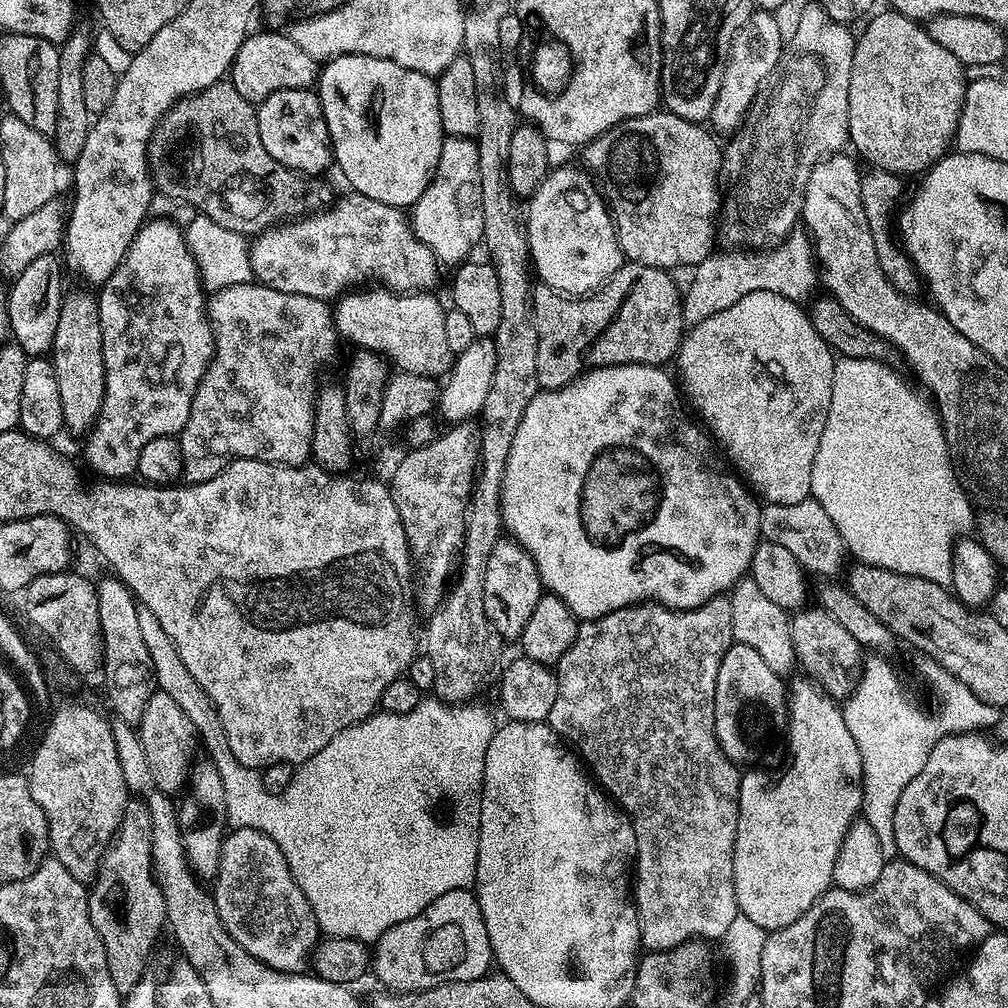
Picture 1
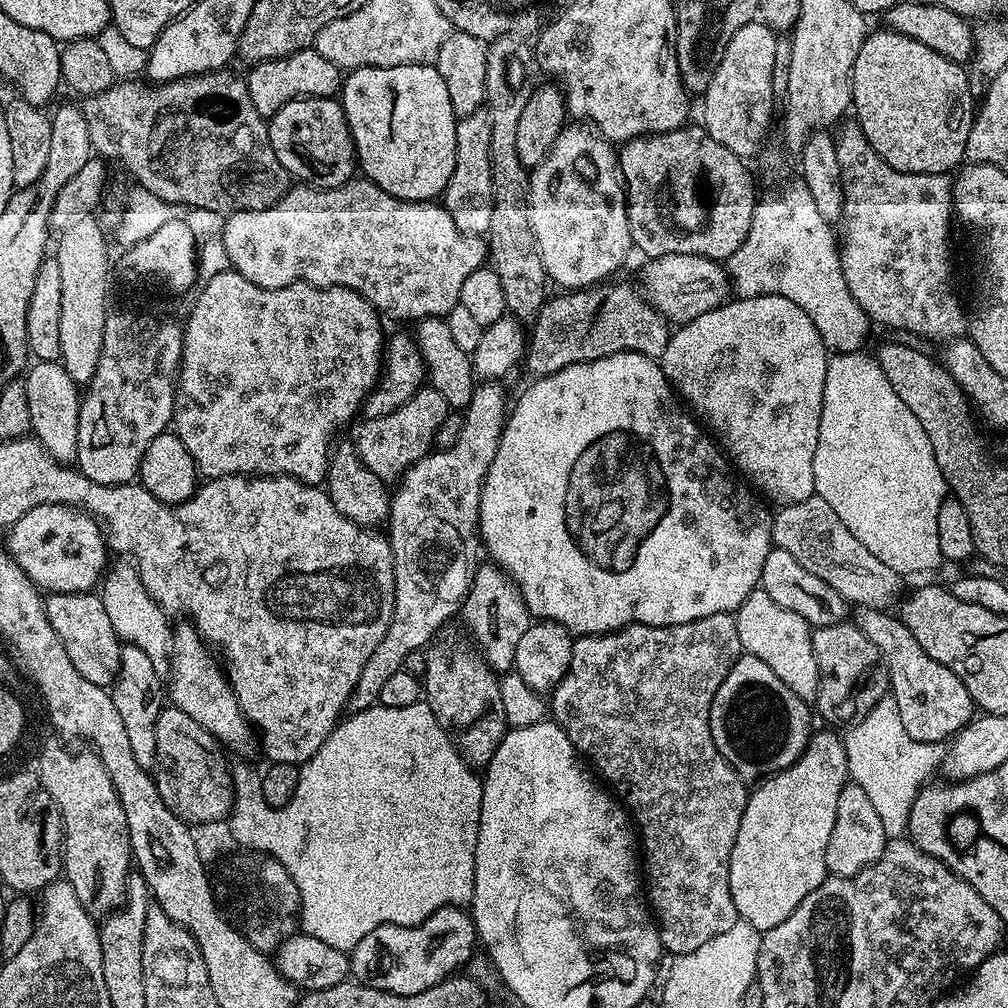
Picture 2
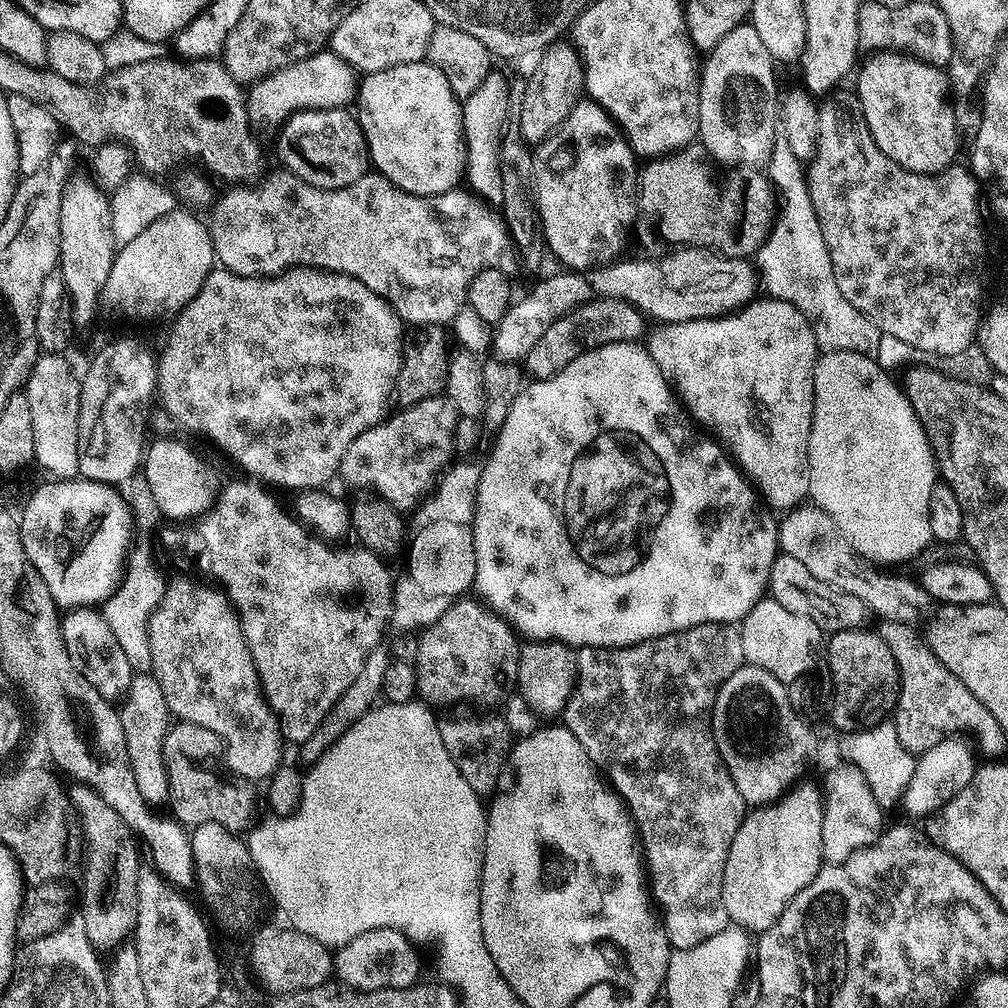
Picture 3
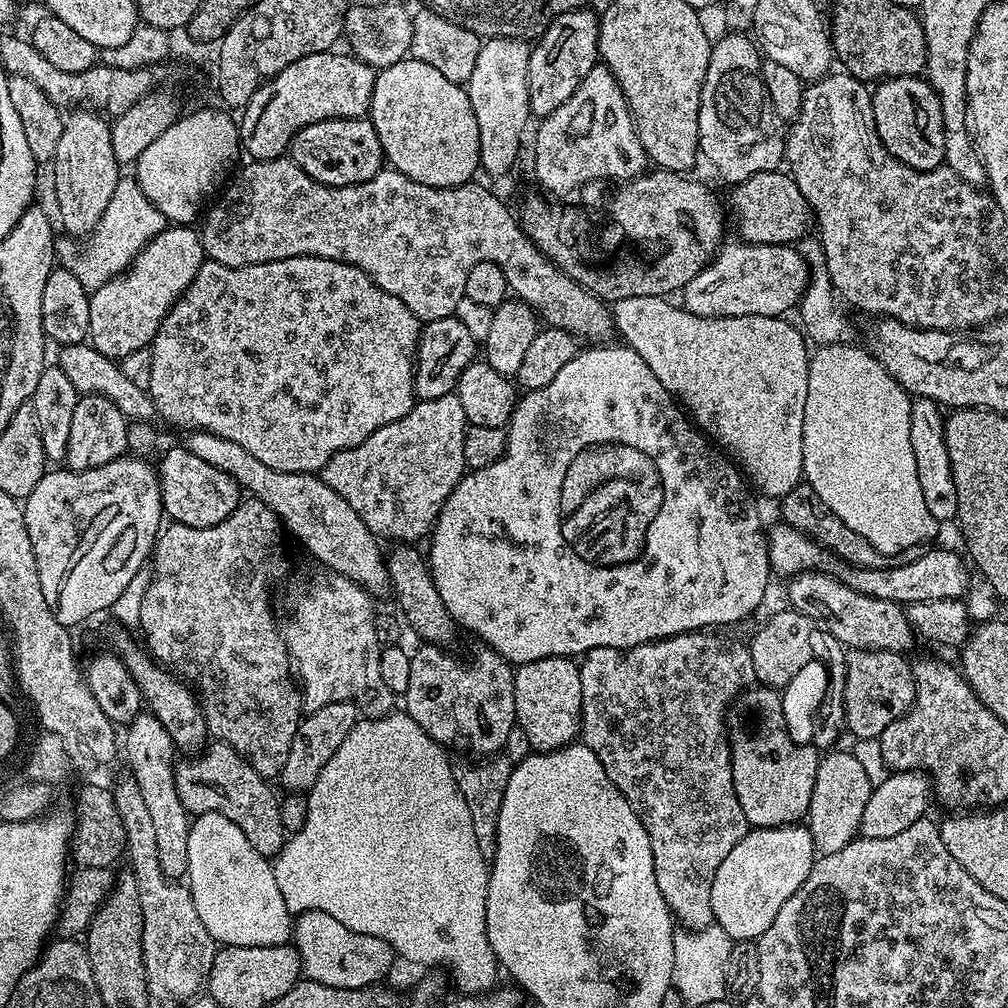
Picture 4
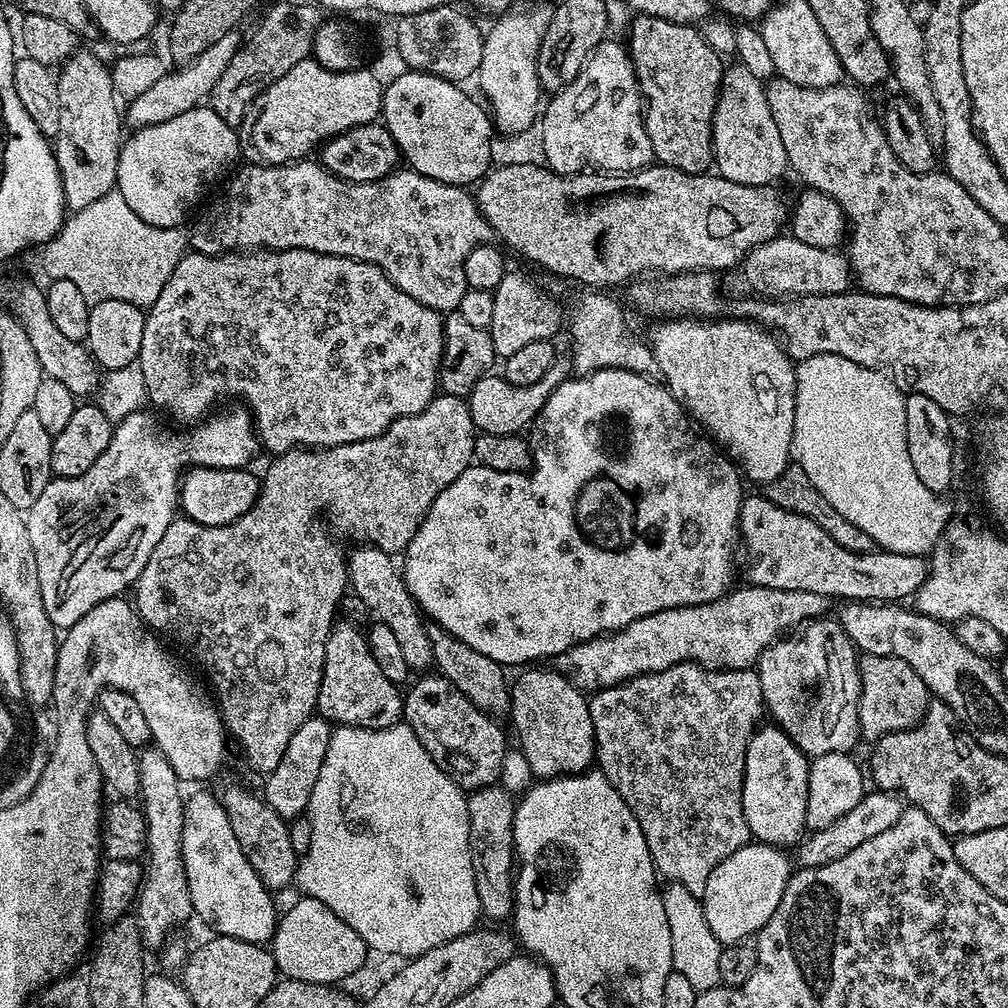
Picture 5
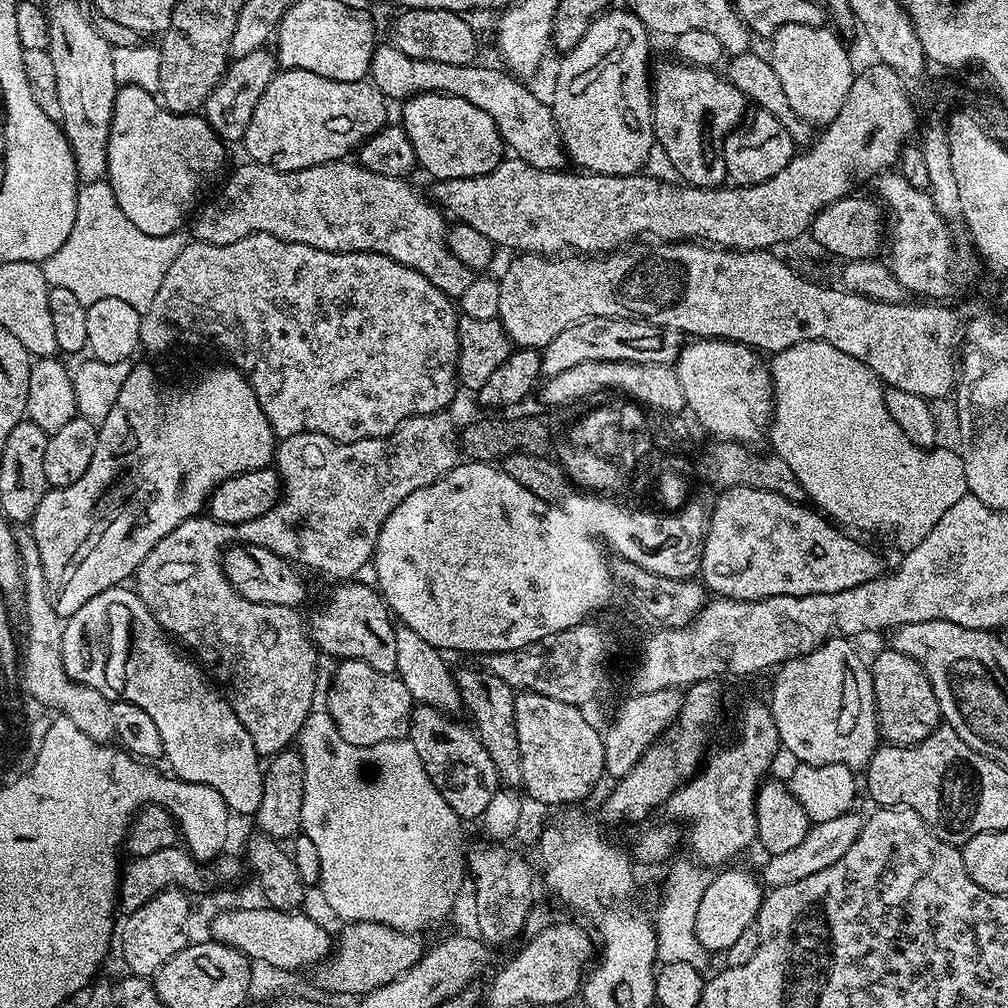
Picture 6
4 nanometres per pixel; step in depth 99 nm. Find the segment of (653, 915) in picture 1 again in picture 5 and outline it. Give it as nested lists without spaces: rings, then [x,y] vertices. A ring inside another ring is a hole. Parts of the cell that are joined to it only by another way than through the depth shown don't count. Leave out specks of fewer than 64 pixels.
[[[691,662],[675,664],[661,672],[635,676],[624,684],[615,684],[591,693],[588,709],[590,718],[594,722],[594,734],[596,735],[595,763],[598,765],[599,771],[603,772],[604,777],[614,786],[614,790],[618,790],[618,794],[622,794],[622,798],[638,818],[638,826],[642,826],[642,834],[646,838],[646,846],[650,846],[650,854],[656,864],[657,873],[663,879],[665,876],[665,881],[681,884],[691,892],[703,894],[710,874],[714,874],[714,866],[718,866],[726,858],[730,858],[730,854],[734,854],[734,850],[738,850],[750,840],[746,826],[746,814],[742,810],[742,786],[744,785],[748,743],[761,723],[760,715],[763,717],[766,712],[759,671],[752,668],[743,668],[742,670],[706,668],[703,664]]]

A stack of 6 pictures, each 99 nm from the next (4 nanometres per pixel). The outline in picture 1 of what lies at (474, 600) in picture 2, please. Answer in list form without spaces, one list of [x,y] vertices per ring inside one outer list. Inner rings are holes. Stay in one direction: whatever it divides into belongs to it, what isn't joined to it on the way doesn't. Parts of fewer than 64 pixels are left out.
[[[502,538],[494,546],[490,558],[486,558],[486,574],[484,575],[484,609],[486,618],[491,622],[492,629],[499,635],[501,641],[519,641],[526,622],[530,622],[530,614],[534,614],[534,606],[538,606],[542,595],[542,585],[538,568],[528,552],[524,551],[515,540]]]

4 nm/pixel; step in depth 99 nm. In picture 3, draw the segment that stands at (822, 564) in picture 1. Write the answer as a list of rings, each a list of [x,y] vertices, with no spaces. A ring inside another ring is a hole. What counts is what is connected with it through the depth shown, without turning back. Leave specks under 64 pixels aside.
[[[797,506],[787,513],[785,520],[778,524],[780,533],[779,551],[783,555],[802,562],[818,582],[826,582],[846,594],[854,594],[854,598],[862,598],[869,611],[880,615],[881,621],[893,620],[913,626],[920,626],[924,619],[927,621],[934,612],[934,601],[926,594],[915,579],[907,580],[904,576],[895,576],[895,571],[881,570],[877,565],[859,557],[851,547],[840,545],[842,535],[832,520],[818,506]],[[933,607],[933,608],[932,608]],[[929,615],[929,616],[928,616]],[[928,616],[928,617],[927,617]]]

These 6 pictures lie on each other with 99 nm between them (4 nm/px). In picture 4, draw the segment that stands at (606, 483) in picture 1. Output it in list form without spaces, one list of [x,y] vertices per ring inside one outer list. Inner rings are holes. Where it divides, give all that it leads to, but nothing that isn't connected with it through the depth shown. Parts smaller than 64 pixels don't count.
[[[608,342],[603,346],[588,346],[585,348],[588,349],[585,352],[584,349],[577,351],[575,358],[566,362],[566,366],[562,366],[562,370],[558,370],[554,382],[550,382],[533,392],[525,391],[517,399],[515,415],[506,425],[508,445],[504,451],[504,456],[498,458],[498,462],[494,462],[485,468],[469,471],[461,478],[456,489],[450,494],[450,498],[446,498],[444,509],[441,510],[440,517],[436,519],[435,529],[430,536],[432,549],[426,552],[426,563],[431,571],[434,586],[438,590],[438,594],[442,594],[442,602],[446,602],[446,610],[450,610],[450,614],[456,620],[457,625],[463,631],[465,628],[466,631],[473,632],[478,639],[484,640],[480,642],[492,648],[503,660],[508,661],[513,666],[529,664],[535,660],[550,658],[551,656],[576,658],[595,648],[626,649],[639,644],[650,644],[653,640],[667,640],[668,635],[664,633],[664,608],[680,608],[680,612],[684,612],[684,608],[692,608],[692,604],[696,604],[696,612],[684,612],[684,620],[688,620],[688,616],[692,616],[692,620],[696,620],[696,630],[711,629],[713,627],[711,624],[736,624],[743,616],[750,615],[763,602],[764,595],[768,592],[768,576],[770,577],[768,532],[766,527],[764,528],[763,522],[760,521],[760,512],[756,509],[755,502],[752,501],[753,493],[750,491],[741,469],[719,447],[710,443],[709,437],[689,419],[685,409],[670,395],[666,386],[662,386],[662,382],[658,382],[654,370],[650,370],[650,366],[646,366],[646,362],[642,362],[642,358],[633,348],[629,348],[623,342]]]

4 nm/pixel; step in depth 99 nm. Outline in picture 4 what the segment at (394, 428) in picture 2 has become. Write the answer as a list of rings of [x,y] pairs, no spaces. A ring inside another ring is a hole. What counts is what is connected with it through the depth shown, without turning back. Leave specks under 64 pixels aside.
[[[454,394],[419,401],[398,422],[374,430],[356,448],[335,452],[322,469],[322,479],[350,502],[358,518],[378,538],[420,542],[416,540],[424,535],[425,539],[435,529],[446,498],[466,475],[462,442],[468,427],[466,410]]]

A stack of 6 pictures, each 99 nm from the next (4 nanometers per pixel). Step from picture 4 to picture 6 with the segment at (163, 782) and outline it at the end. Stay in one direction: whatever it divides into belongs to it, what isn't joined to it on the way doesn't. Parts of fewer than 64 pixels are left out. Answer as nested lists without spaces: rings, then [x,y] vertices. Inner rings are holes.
[[[168,888],[150,898],[146,906],[123,917],[124,929],[118,932],[118,948],[120,944],[120,956],[131,975],[155,977],[156,971],[166,966],[174,954],[188,947],[193,939],[192,904],[188,900],[191,900],[189,893],[179,888]]]

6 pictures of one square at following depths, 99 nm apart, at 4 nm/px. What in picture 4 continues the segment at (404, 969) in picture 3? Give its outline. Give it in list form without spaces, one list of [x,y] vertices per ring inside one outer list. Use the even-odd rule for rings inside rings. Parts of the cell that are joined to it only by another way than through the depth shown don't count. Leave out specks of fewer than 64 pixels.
[[[322,910],[299,913],[296,920],[294,947],[300,956],[303,975],[314,982],[322,982],[335,988],[371,988],[392,968],[394,953],[382,938],[370,934],[358,934],[350,930],[338,918],[322,914]]]

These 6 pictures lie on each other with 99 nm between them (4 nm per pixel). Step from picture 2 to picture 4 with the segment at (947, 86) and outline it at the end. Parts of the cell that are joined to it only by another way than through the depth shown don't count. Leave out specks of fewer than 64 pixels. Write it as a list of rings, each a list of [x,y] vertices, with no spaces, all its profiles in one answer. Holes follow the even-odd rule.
[[[890,76],[879,81],[871,89],[872,105],[874,106],[874,126],[878,130],[878,138],[890,150],[894,158],[898,158],[906,166],[914,170],[934,170],[944,164],[946,150],[946,134],[942,126],[942,106],[935,90],[928,85],[927,79],[920,76]]]

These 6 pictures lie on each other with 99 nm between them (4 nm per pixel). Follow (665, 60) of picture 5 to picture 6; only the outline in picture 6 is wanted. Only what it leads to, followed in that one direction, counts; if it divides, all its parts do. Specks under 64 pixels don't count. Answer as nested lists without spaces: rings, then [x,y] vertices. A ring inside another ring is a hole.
[[[683,62],[671,63],[672,64],[660,64],[657,68],[655,65],[654,75],[650,80],[652,91],[654,93],[652,97],[652,135],[655,143],[658,145],[659,151],[660,148],[664,151],[665,158],[672,163],[673,170],[681,176],[679,179],[683,181],[685,185],[693,188],[719,188],[725,183],[728,174],[728,171],[726,170],[726,162],[724,161],[724,141],[741,127],[740,119],[744,116],[744,104],[746,105],[745,93],[739,92],[739,90],[723,75],[715,76],[715,71],[713,71],[712,68],[696,68],[692,64]]]

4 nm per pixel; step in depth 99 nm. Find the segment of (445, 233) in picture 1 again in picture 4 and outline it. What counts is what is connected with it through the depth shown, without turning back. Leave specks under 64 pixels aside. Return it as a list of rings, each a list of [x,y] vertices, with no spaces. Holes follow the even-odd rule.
[[[509,36],[485,39],[466,85],[470,106],[474,106],[474,118],[478,122],[480,168],[492,176],[506,175],[520,156],[520,139],[530,121],[528,63],[531,53],[532,48],[526,40],[515,40]]]

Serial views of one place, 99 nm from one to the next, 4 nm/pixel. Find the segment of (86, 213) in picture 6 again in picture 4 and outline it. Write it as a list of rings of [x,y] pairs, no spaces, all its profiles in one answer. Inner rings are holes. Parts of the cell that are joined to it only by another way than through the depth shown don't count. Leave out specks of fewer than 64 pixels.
[[[124,176],[115,187],[114,195],[103,211],[98,226],[83,241],[84,246],[77,248],[74,245],[77,243],[71,239],[59,239],[56,244],[57,259],[78,278],[85,289],[93,292],[123,273],[137,254],[151,243],[157,234],[164,231],[165,227],[163,214],[142,193],[135,177]]]

